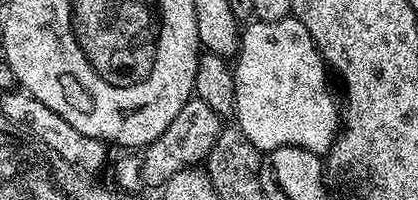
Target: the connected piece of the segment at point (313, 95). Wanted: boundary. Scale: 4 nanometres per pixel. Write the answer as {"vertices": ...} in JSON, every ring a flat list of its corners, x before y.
{"vertices":[[288,17,281,21,251,21,242,28,239,41,239,53,234,56,235,73,235,113,234,122,239,130,253,141,260,153,266,153,278,147,300,147,309,149,314,155,326,156,333,145,341,126,341,103,335,100,331,92,331,83,327,80,329,68,324,63,309,29,301,21]]}

